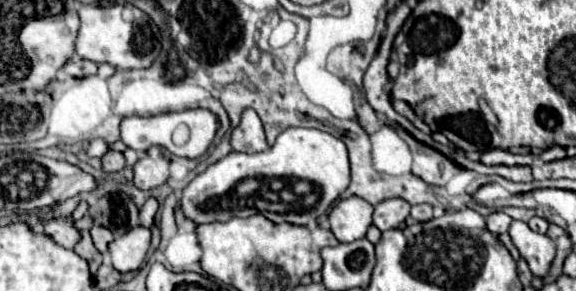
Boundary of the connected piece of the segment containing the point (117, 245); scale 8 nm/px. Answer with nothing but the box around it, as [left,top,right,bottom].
[109,227,151,273]

